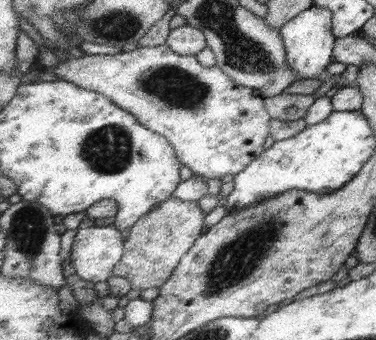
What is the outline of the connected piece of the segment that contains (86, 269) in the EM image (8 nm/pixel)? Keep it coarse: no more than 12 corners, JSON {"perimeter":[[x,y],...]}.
{"perimeter":[[112,225],[77,230],[70,255],[93,284],[109,281],[126,255]]}

